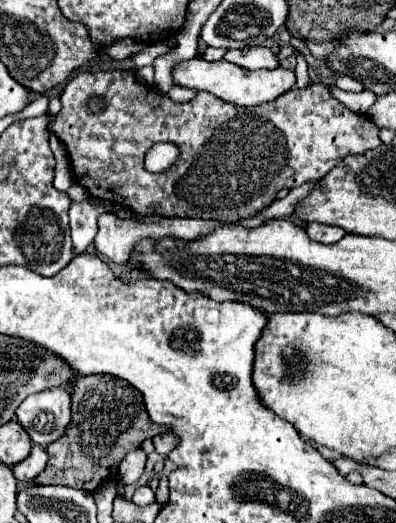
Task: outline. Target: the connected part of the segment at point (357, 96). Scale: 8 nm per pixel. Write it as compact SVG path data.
M330 85L330 95L332 93L340 103L344 103L350 111L356 111L356 113L366 113L372 107L372 103L376 101L376 95L366 89L360 93L348 93L348 91L340 91L334 85Z

